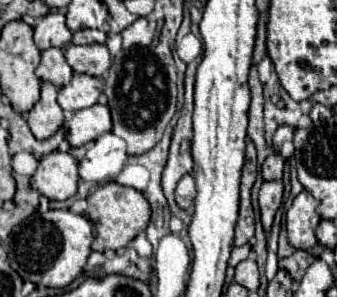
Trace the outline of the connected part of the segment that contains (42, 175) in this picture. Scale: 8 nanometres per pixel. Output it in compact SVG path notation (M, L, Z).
M54 151L40 159L36 173L32 175L32 187L48 199L64 201L76 193L78 161L70 153Z

